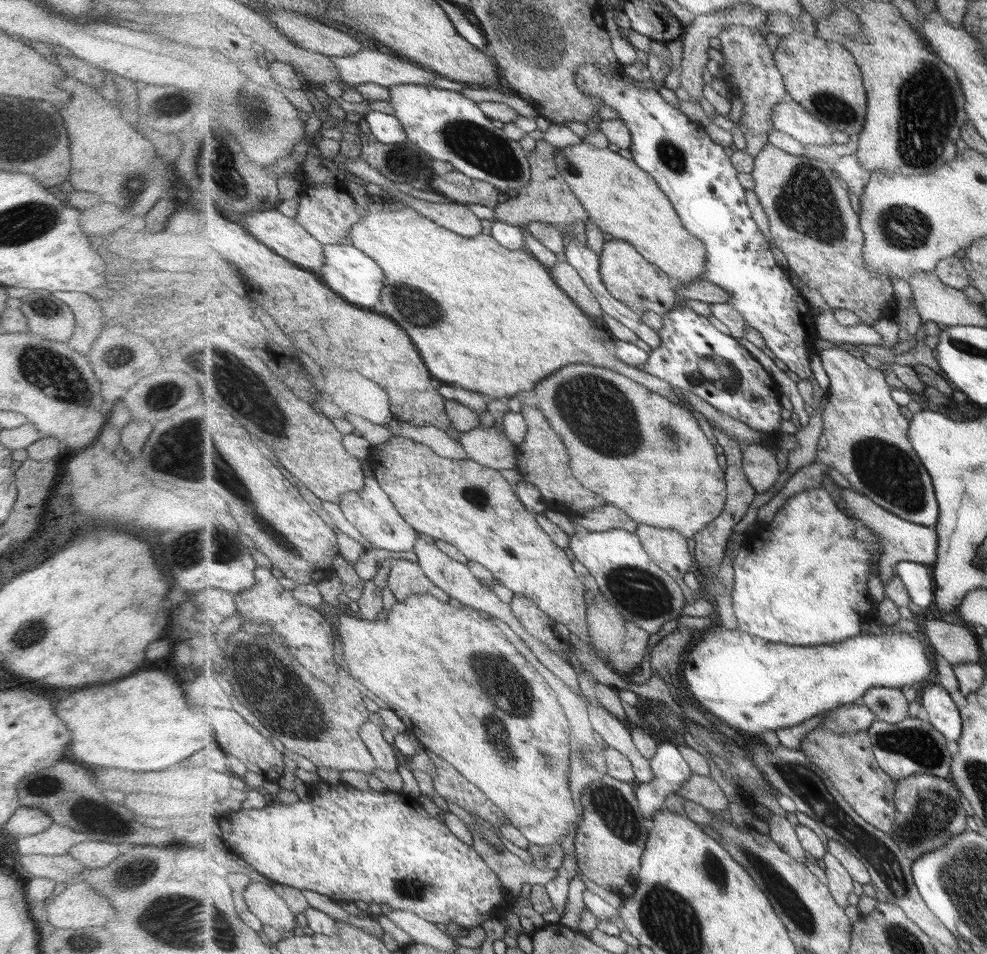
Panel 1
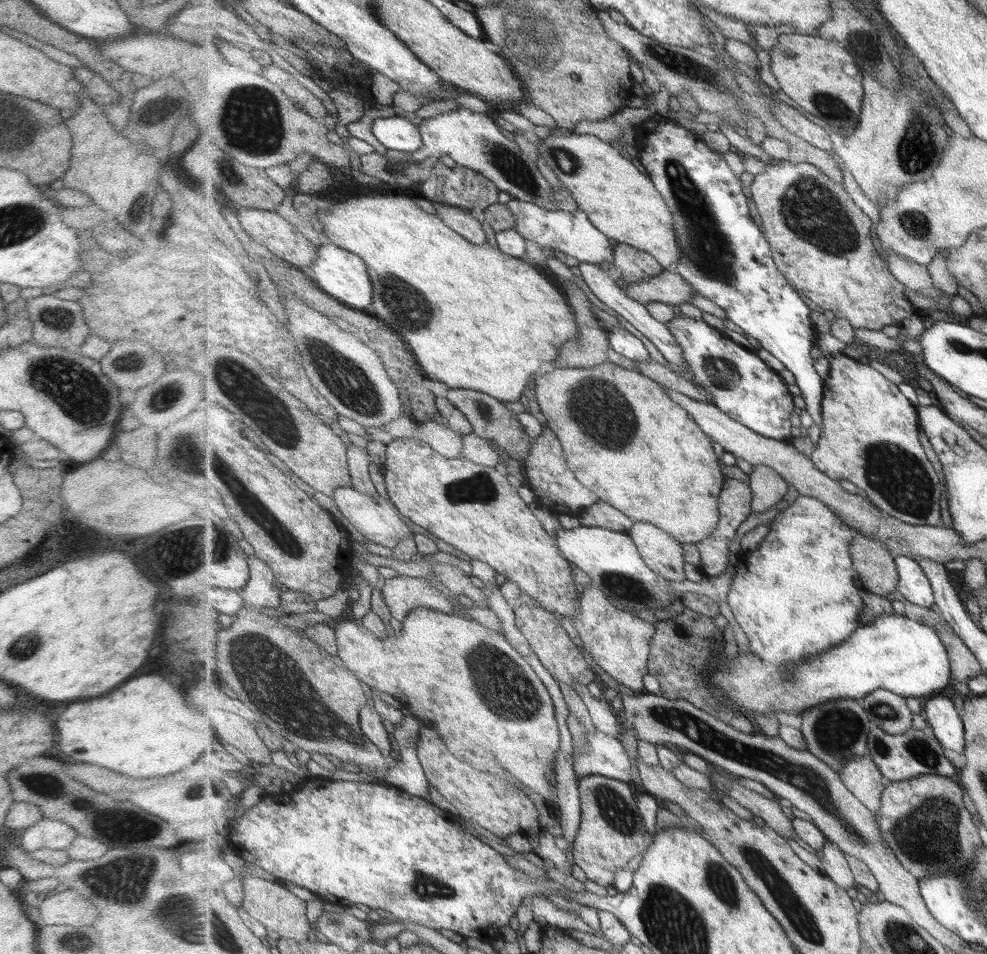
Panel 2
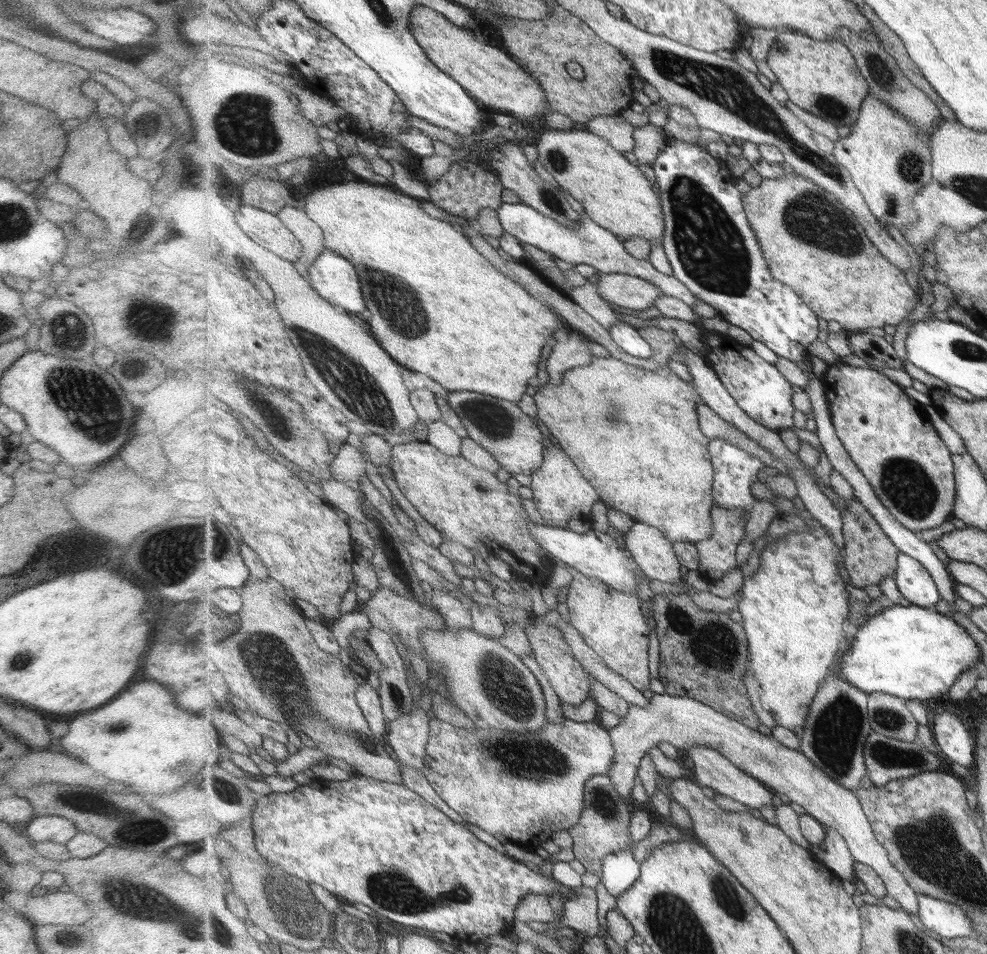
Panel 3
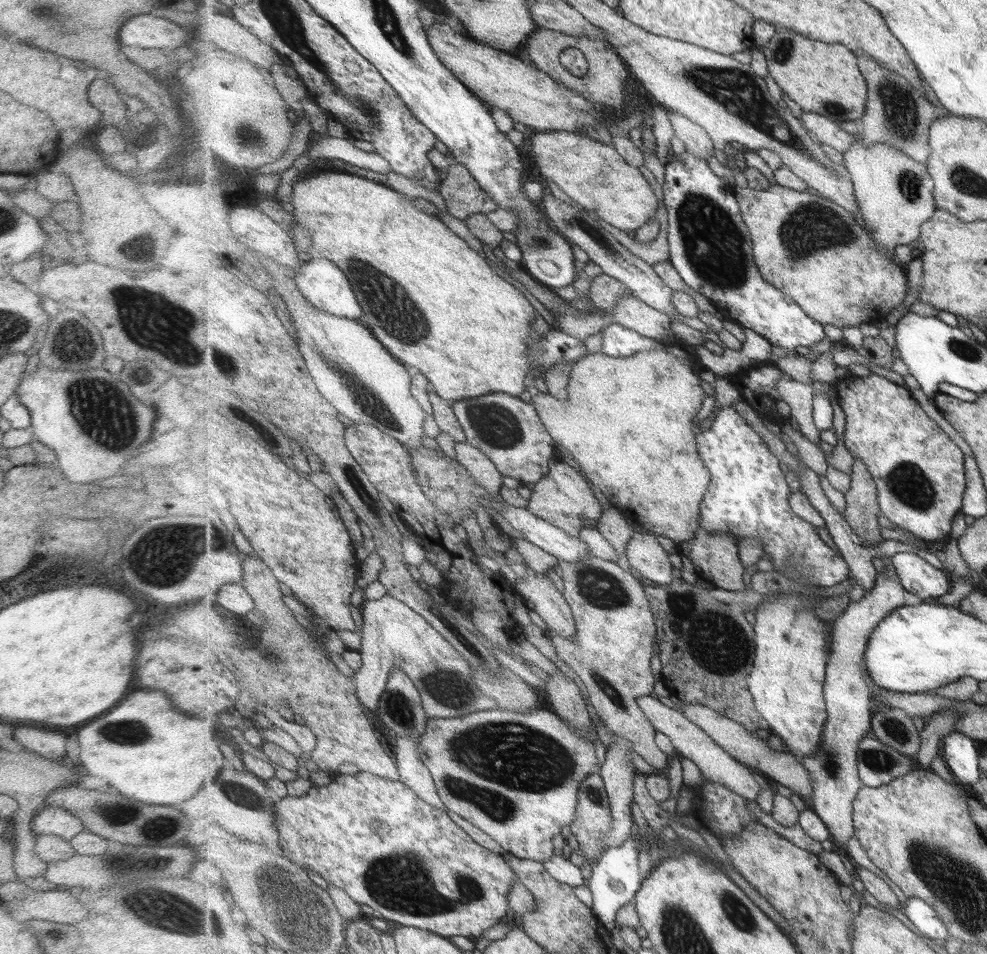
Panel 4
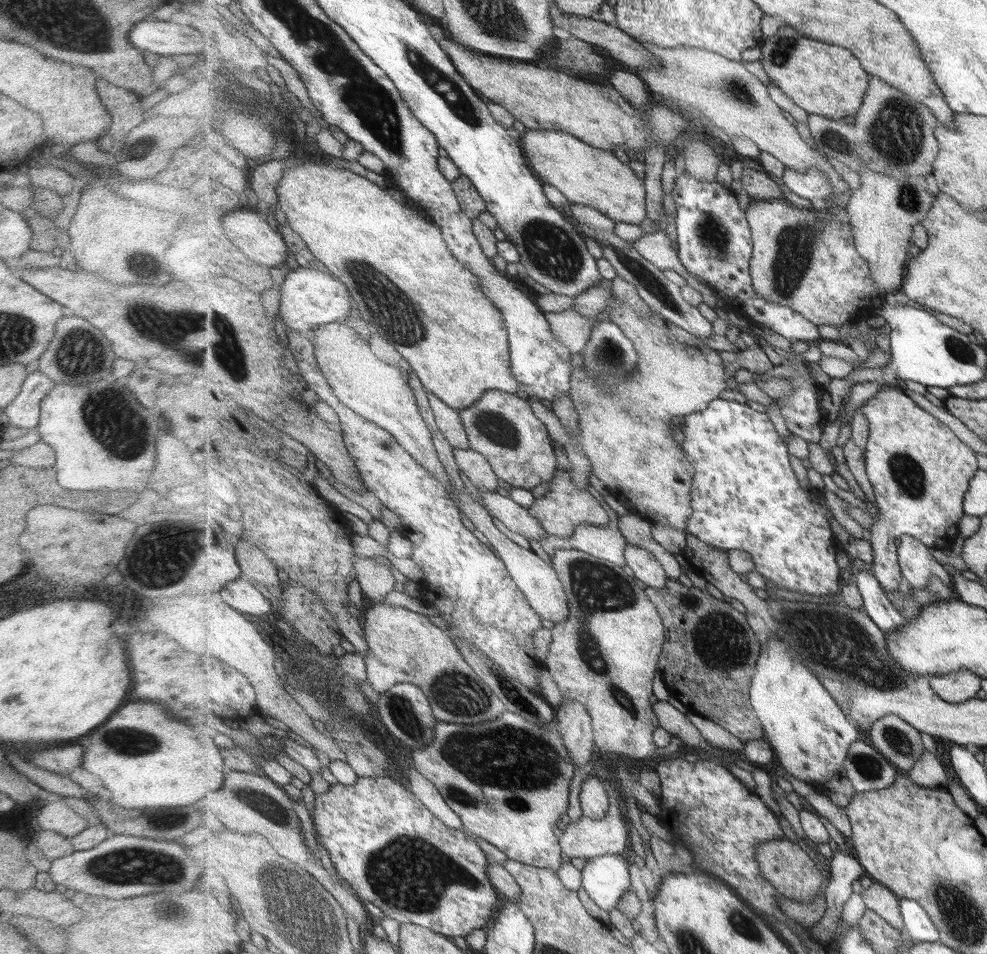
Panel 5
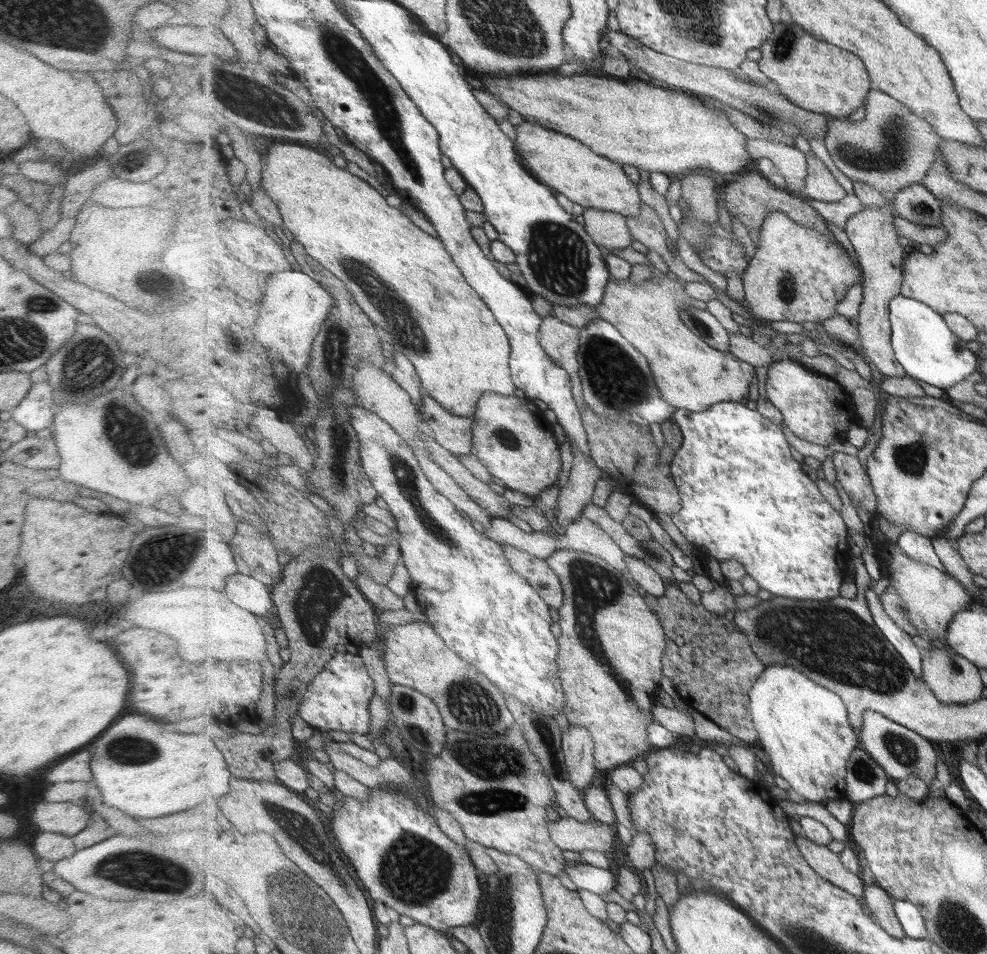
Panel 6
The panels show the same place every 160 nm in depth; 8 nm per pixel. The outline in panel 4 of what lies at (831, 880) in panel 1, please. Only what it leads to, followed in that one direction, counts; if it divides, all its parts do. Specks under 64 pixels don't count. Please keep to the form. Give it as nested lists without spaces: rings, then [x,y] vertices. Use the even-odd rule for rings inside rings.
[[[892,557],[881,558],[887,571],[879,574],[875,586],[859,600],[848,606],[832,626],[832,653],[827,665],[824,682],[824,699],[827,707],[821,747],[815,756],[802,757],[801,762],[811,772],[813,782],[813,811],[827,824],[832,834],[835,850],[846,854],[848,842],[855,838],[854,802],[864,786],[859,774],[859,743],[872,730],[874,686],[868,679],[865,651],[870,636],[879,623],[895,609],[905,606],[905,588],[900,582]]]

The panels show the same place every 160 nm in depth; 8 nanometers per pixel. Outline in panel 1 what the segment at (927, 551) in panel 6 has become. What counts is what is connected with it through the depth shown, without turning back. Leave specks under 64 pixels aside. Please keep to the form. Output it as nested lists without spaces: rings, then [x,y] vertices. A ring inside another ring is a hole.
[[[899,562],[896,572],[906,584],[912,602],[921,608],[933,606],[936,585],[932,567],[918,562]]]

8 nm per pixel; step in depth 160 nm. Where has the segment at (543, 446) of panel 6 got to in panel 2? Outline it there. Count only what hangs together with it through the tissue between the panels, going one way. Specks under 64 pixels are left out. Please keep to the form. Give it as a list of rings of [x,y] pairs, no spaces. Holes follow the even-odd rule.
[[[449,388],[446,397],[460,412],[467,416],[467,420],[471,421],[474,426],[474,432],[481,438],[493,440],[499,447],[504,448],[507,454],[515,460],[524,460],[528,457],[529,451],[532,449],[533,438],[531,438],[522,428],[519,421],[519,414],[507,410],[503,406],[503,401],[493,398],[489,394],[479,392],[478,390],[469,389],[451,389]]]

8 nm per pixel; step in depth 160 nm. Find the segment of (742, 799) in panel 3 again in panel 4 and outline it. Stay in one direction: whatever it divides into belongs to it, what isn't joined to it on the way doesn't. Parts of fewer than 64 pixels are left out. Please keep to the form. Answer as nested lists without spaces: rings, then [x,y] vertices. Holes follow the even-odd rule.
[[[543,573],[528,576],[525,581],[518,580],[517,592],[529,600],[535,612],[547,624],[548,630],[556,632],[563,638],[572,638],[578,633],[572,608],[564,595],[555,590]],[[650,695],[638,696],[636,701],[658,732],[662,732],[672,739],[671,742],[673,742],[676,750],[699,768],[702,778],[721,784],[739,796],[748,798],[748,800],[755,801],[759,798],[761,786],[755,780],[755,776],[751,774],[752,770],[749,770],[746,765],[743,765],[733,756],[729,755],[723,747],[717,745],[700,726],[691,722],[678,710],[673,710],[670,706],[665,706],[665,704],[652,698]]]

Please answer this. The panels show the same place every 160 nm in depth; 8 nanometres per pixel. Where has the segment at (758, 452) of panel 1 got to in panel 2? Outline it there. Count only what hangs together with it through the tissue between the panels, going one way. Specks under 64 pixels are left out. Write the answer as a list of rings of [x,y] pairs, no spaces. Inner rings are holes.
[[[752,465],[749,474],[750,487],[753,491],[752,512],[765,512],[793,489],[774,468],[767,465]]]

